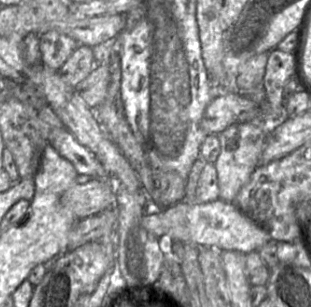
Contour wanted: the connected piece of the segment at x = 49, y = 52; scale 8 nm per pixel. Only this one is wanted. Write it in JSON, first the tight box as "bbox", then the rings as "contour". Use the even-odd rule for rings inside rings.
{"bbox":[39,30,78,71],"contour":[[[52,30],[39,35],[42,63],[55,71],[64,65],[78,46],[75,40],[58,31]]]}

